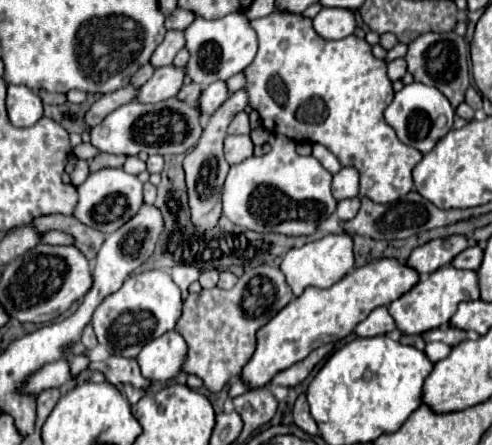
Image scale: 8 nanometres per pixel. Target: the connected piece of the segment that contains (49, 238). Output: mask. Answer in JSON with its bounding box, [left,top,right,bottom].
[41,230,73,244]

